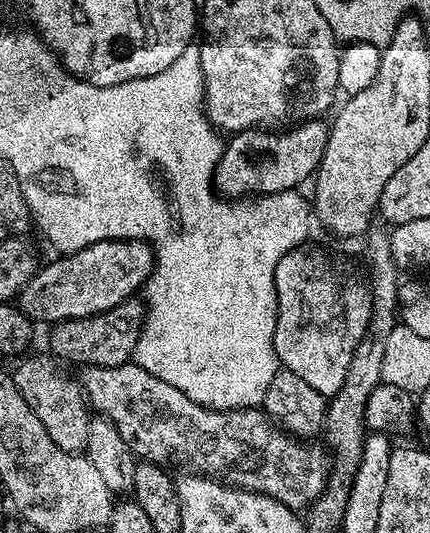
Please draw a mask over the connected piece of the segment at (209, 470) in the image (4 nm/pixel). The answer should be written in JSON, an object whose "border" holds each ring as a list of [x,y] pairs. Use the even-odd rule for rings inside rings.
{"border":[[[133,362],[111,368],[83,367],[81,372],[80,383],[89,407],[101,419],[112,422],[120,438],[128,442],[135,457],[143,461],[166,466],[171,460],[172,463],[179,464],[182,470],[221,480],[246,492],[259,492],[268,498],[276,498],[276,502],[288,506],[296,513],[309,509],[328,487],[332,476],[332,457],[329,451],[321,443],[307,442],[305,439],[291,436],[265,411],[258,408],[232,408],[228,412],[221,412],[215,408],[205,408],[192,402],[188,394],[180,394],[176,386],[160,382],[160,378],[148,374],[148,370]]]}

